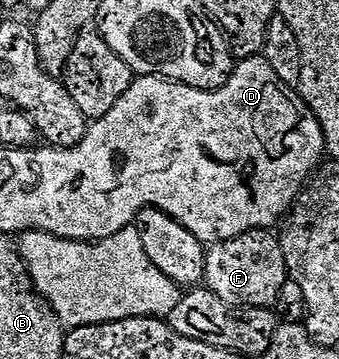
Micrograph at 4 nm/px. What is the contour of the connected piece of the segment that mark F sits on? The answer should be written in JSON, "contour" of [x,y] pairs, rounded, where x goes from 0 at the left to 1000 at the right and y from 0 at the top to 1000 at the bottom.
{"contour":[[[749,638],[699,666],[646,671],[611,694],[599,783],[640,833],[711,861],[799,861],[829,799],[853,780],[823,660],[785,638]]]}

